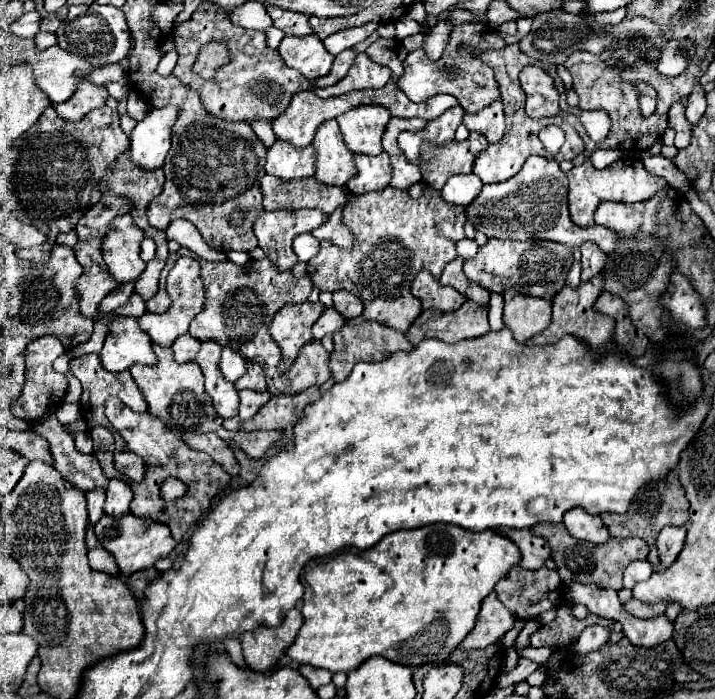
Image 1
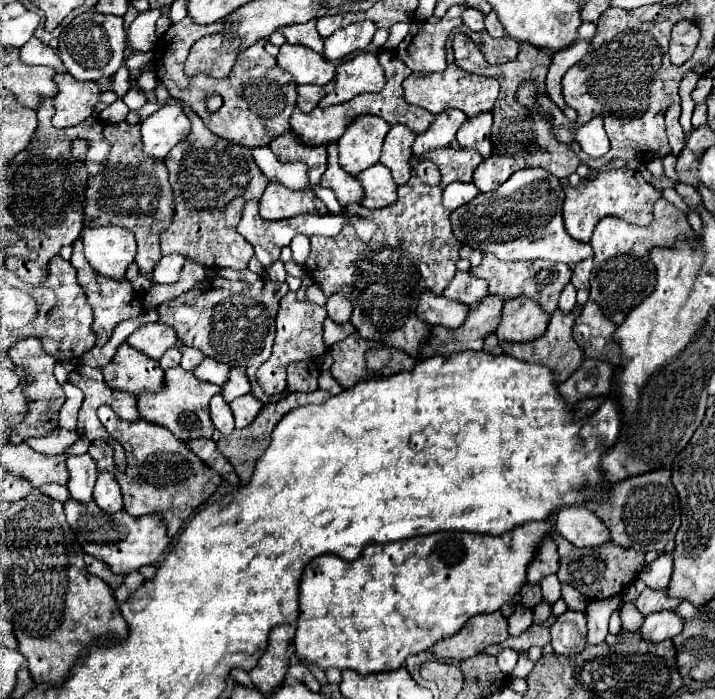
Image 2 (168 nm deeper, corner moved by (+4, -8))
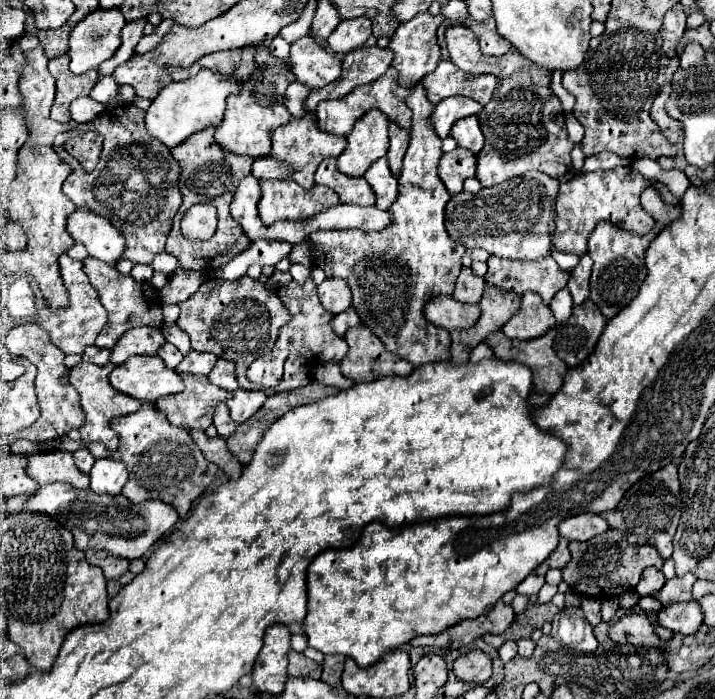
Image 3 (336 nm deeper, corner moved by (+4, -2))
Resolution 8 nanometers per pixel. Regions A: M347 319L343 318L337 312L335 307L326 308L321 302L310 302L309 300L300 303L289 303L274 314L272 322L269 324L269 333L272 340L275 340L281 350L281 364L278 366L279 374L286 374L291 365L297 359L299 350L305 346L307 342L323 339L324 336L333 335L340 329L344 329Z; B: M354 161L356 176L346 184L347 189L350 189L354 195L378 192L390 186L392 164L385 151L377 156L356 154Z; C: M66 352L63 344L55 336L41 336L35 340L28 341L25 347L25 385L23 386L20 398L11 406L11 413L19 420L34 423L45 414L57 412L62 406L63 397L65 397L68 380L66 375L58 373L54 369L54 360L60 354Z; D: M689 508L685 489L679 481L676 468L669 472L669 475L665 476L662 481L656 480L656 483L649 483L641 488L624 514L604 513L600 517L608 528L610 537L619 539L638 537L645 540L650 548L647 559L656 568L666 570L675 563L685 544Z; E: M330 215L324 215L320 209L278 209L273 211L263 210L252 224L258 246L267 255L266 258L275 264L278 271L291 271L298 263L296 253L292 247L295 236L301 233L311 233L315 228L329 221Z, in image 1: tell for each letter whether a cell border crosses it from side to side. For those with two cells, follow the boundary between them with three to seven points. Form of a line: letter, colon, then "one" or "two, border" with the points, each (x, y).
A: two, border (326, 308), (311, 325), (311, 332), (314, 337)
B: one
C: one
D: two, border (685, 527), (667, 525), (658, 532), (655, 540), (658, 557), (656, 567)
E: one

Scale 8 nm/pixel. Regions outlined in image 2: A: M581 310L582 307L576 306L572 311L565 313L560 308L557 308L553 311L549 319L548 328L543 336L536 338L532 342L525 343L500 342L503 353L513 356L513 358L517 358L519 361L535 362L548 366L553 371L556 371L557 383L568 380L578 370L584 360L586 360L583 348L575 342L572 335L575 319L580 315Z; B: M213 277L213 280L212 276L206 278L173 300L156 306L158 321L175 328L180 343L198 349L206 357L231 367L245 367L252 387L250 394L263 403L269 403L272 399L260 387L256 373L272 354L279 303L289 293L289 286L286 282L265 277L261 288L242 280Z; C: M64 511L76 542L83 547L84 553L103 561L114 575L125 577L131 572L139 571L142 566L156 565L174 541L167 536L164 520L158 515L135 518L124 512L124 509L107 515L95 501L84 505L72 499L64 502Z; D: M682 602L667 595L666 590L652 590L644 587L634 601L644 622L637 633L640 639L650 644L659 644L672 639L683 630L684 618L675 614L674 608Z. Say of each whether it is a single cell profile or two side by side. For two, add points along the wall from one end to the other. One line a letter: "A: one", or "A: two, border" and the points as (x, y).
A: one
B: one
C: one
D: two, border (673, 610), (654, 611), (643, 616)

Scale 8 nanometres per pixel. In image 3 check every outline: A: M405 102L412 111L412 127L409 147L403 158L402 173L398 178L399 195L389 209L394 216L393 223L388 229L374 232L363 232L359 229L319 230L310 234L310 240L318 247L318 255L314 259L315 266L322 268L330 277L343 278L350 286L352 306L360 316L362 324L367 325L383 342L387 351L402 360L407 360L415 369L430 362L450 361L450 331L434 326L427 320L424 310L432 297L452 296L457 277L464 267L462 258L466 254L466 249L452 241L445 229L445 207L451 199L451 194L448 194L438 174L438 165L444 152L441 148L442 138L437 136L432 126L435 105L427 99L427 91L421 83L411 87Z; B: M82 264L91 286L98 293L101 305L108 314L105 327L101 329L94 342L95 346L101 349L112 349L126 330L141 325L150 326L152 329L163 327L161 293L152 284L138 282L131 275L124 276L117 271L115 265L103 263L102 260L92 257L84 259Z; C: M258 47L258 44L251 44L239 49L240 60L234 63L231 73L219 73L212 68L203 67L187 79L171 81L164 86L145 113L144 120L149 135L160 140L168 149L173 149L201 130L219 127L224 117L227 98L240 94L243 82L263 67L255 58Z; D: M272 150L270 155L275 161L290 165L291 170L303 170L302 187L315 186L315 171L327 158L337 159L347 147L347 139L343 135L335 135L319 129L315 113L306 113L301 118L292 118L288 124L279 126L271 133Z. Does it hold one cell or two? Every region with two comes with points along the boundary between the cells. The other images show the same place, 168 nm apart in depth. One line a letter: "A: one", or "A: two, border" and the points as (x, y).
A: one
B: one
C: one
D: one

